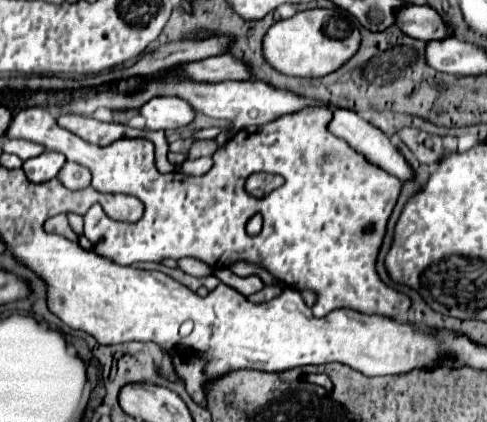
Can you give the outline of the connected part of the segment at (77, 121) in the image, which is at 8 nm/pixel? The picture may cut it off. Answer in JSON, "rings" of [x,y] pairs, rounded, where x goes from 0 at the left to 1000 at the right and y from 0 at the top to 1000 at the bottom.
{"rings":[[[125,273],[117,291],[191,344],[224,344],[248,329],[261,306],[248,291],[211,291],[191,277],[170,277],[170,273]]]}

